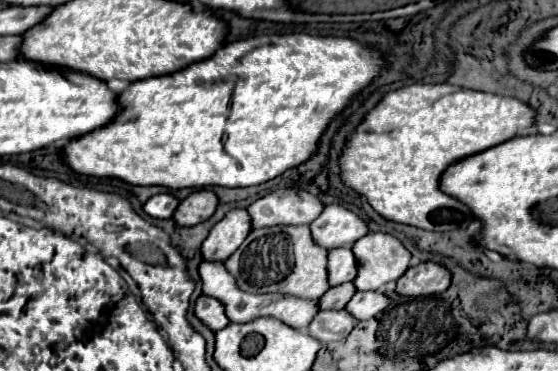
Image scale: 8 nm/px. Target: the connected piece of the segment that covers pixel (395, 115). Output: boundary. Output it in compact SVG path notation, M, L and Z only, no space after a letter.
M449 83L409 85L387 93L385 99L355 129L341 157L341 177L351 189L367 197L371 207L385 219L427 231L463 231L471 225L471 221L477 219L475 215L471 215L469 207L463 201L441 191L441 175L453 163L505 143L505 139L517 137L519 129L531 129L535 121L537 111L533 107L527 107L525 103L507 99L503 95L471 91Z

